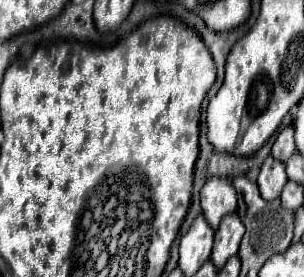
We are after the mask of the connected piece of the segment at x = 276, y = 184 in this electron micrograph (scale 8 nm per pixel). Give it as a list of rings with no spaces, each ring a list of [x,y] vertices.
[[[268,156],[266,162],[262,164],[262,170],[258,176],[258,188],[262,192],[262,198],[264,200],[276,200],[286,182],[288,182],[288,178],[286,178],[284,164],[280,160]]]

